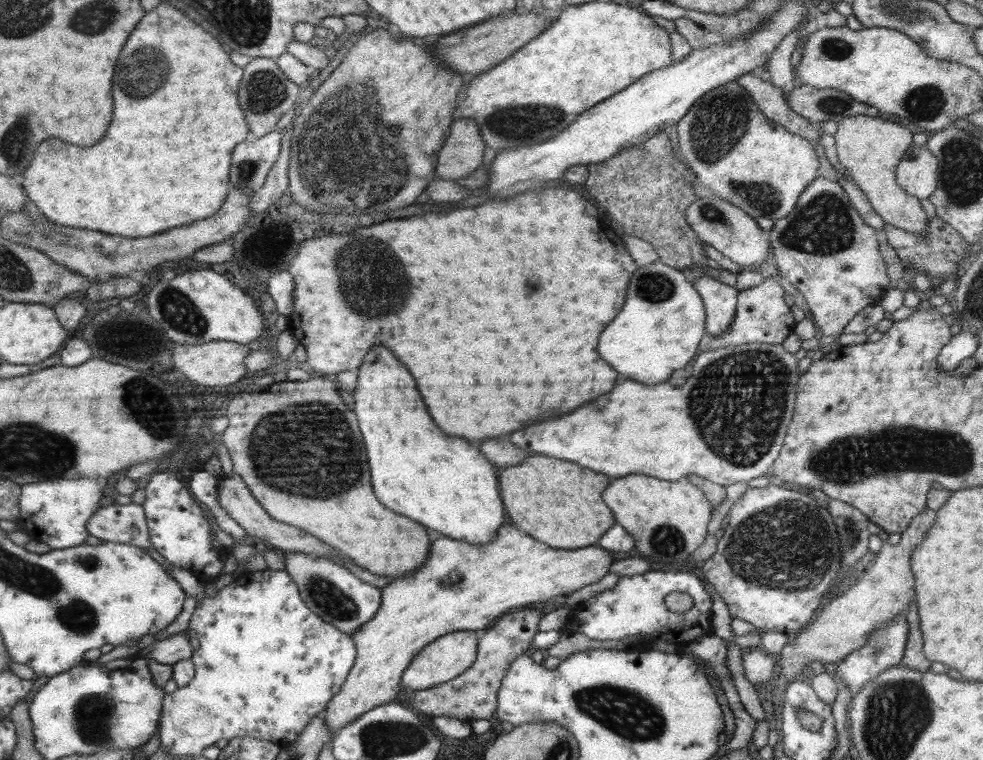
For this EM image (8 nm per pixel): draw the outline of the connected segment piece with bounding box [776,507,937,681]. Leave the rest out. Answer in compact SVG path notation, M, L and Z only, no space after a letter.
M926 507L918 516L915 516L908 525L908 528L901 532L902 540L899 544L892 545L884 541L880 552L877 554L876 562L864 576L857 579L857 583L847 591L842 591L830 596L829 602L823 603L817 612L816 619L810 621L798 634L794 642L785 644L780 653L780 660L776 674L784 676L786 680L794 680L796 674L800 674L802 668L808 666L809 662L821 662L823 664L837 664L844 660L851 652L866 644L867 638L873 630L887 624L907 610L908 604L914 602L914 576L910 570L910 554L912 550L926 538L928 530L936 522L935 510Z

